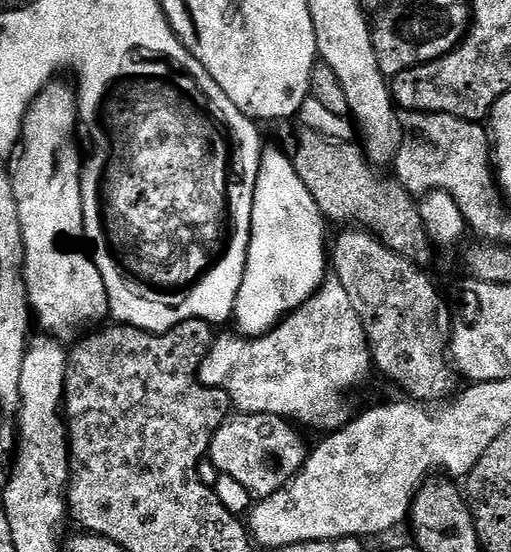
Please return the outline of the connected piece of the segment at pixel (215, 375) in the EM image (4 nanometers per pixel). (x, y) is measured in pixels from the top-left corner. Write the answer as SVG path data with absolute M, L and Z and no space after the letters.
M335 277L325 278L297 311L285 315L265 335L252 338L239 333L231 334L217 334L213 338L208 356L200 366L199 377L205 387L217 387L219 391L225 391L229 404L237 412L246 415L282 415L289 421L301 419L312 427L339 428L346 419L344 391L358 386L374 371L372 349L362 329L362 321L358 321L358 313L342 289L342 281Z

